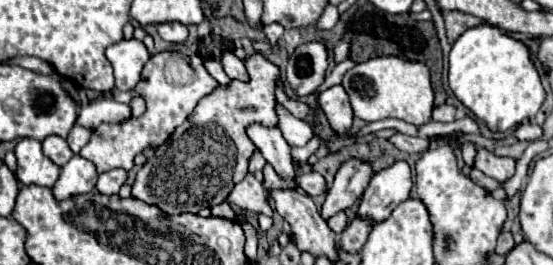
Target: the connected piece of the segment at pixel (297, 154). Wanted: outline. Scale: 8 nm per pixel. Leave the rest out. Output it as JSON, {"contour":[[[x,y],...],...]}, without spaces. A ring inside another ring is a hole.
{"contour":[[[312,138],[312,140],[308,142],[308,146],[302,146],[302,148],[296,148],[296,146],[294,146],[294,148],[292,148],[292,162],[294,162],[294,168],[296,168],[296,170],[308,164],[308,158],[316,152],[318,144],[320,144],[320,140],[318,140],[318,138]]]}

